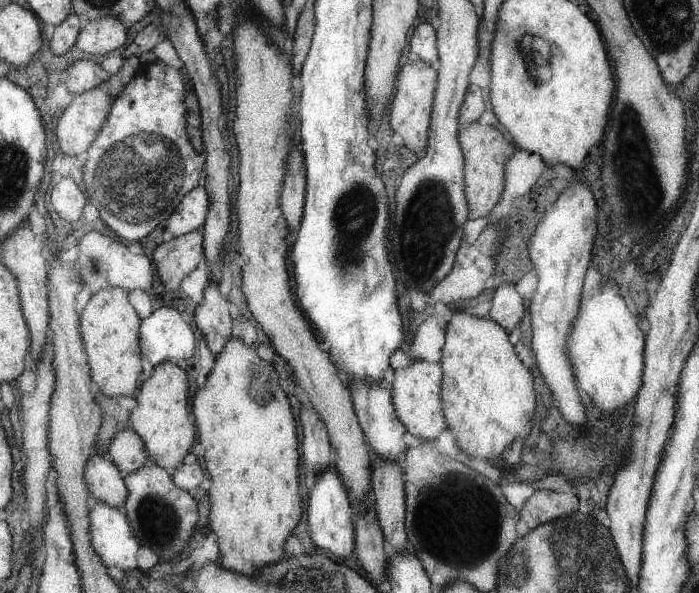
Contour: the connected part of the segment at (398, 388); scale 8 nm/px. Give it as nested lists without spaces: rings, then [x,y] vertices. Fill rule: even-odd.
[[[418,362],[397,368],[395,370],[393,386],[393,403],[397,408],[397,416],[406,430],[422,440],[434,441],[447,430],[444,405],[440,400],[440,382],[442,382],[442,369],[440,363]]]

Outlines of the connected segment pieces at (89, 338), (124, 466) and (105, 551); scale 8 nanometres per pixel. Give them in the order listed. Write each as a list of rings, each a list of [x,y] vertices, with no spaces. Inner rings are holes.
[[[108,287],[91,295],[80,315],[80,325],[94,382],[102,394],[110,398],[134,396],[138,388],[138,376],[142,374],[142,356],[138,348],[140,316],[130,304],[126,290]]]
[[[126,427],[112,438],[109,446],[110,458],[127,475],[144,468],[146,456],[145,441],[132,427]]]
[[[90,495],[90,521],[93,548],[106,566],[116,566],[123,572],[136,568],[138,540],[132,536],[132,529],[126,516],[106,502]]]

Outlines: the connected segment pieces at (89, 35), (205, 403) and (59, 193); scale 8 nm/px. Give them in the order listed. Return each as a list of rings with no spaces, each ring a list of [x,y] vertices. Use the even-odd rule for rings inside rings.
[[[115,16],[89,20],[88,24],[80,29],[76,41],[76,48],[89,54],[91,59],[100,60],[102,54],[112,53],[116,48],[126,44],[126,28]]]
[[[208,281],[204,290],[204,300],[196,305],[193,324],[206,340],[210,352],[214,355],[214,368],[208,374],[204,388],[194,394],[193,412],[197,418],[200,446],[205,449],[203,468],[212,480],[212,488],[207,490],[210,496],[210,526],[220,542],[220,564],[228,570],[242,572],[244,576],[259,576],[260,568],[278,562],[284,556],[284,542],[292,528],[302,518],[302,498],[300,498],[300,480],[298,480],[298,440],[296,440],[296,420],[292,406],[278,382],[272,382],[274,394],[268,402],[258,404],[248,394],[248,378],[252,366],[262,366],[262,360],[256,356],[255,346],[244,346],[240,338],[232,337],[233,319],[228,311],[228,301],[219,291],[219,284]]]
[[[64,177],[51,191],[51,202],[62,220],[76,222],[82,216],[89,199],[73,178]]]

